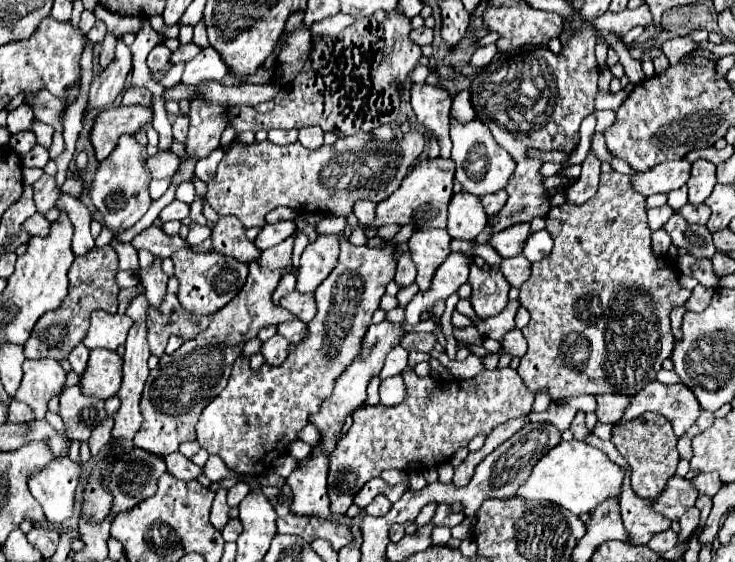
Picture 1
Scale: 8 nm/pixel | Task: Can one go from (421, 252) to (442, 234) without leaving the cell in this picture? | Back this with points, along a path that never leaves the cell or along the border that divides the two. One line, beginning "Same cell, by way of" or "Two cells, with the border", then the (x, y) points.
Same cell, by way of (426, 236)

